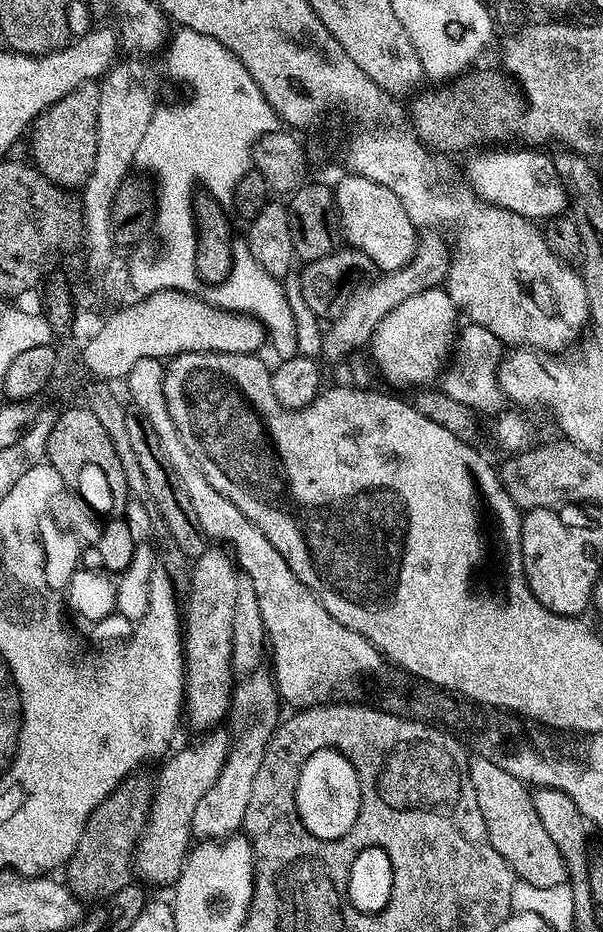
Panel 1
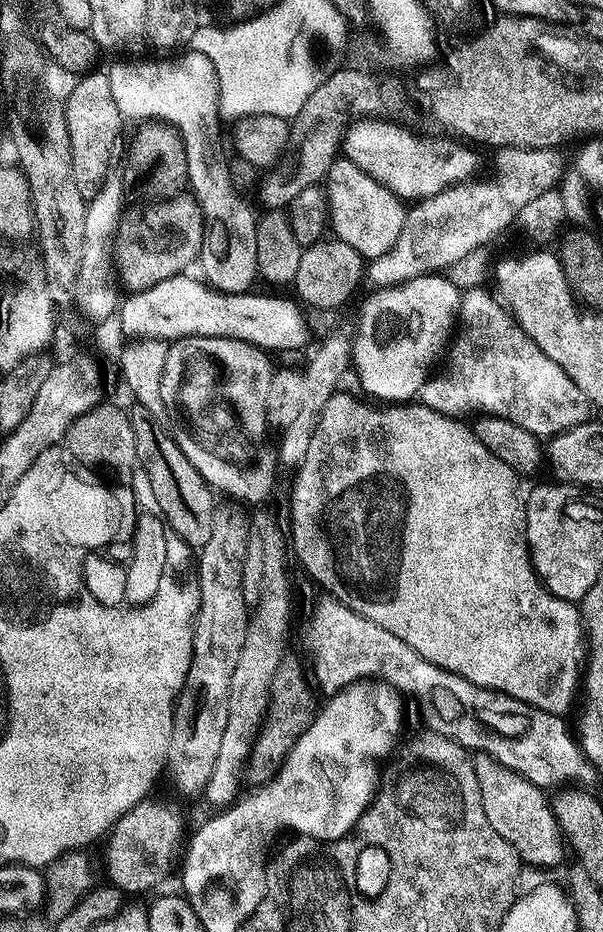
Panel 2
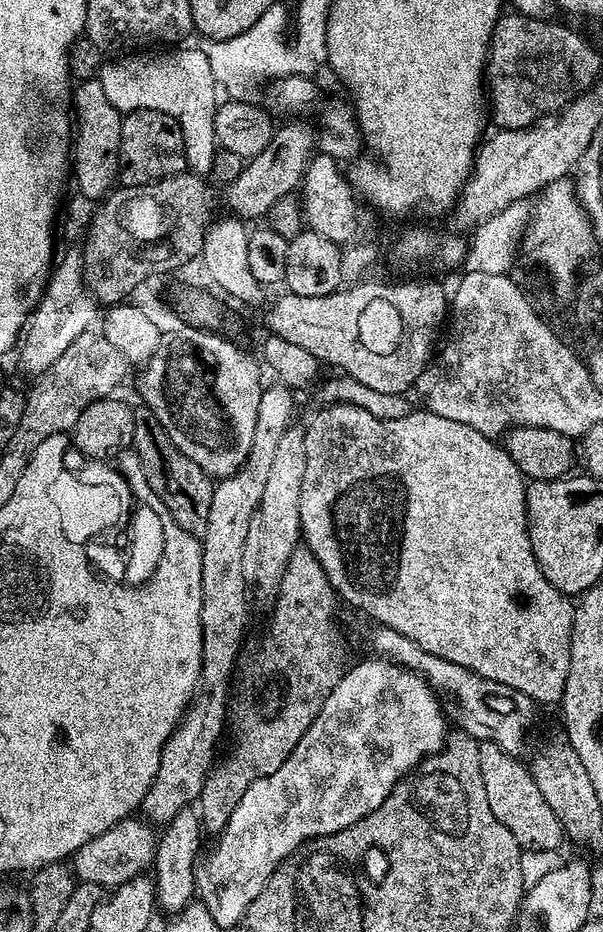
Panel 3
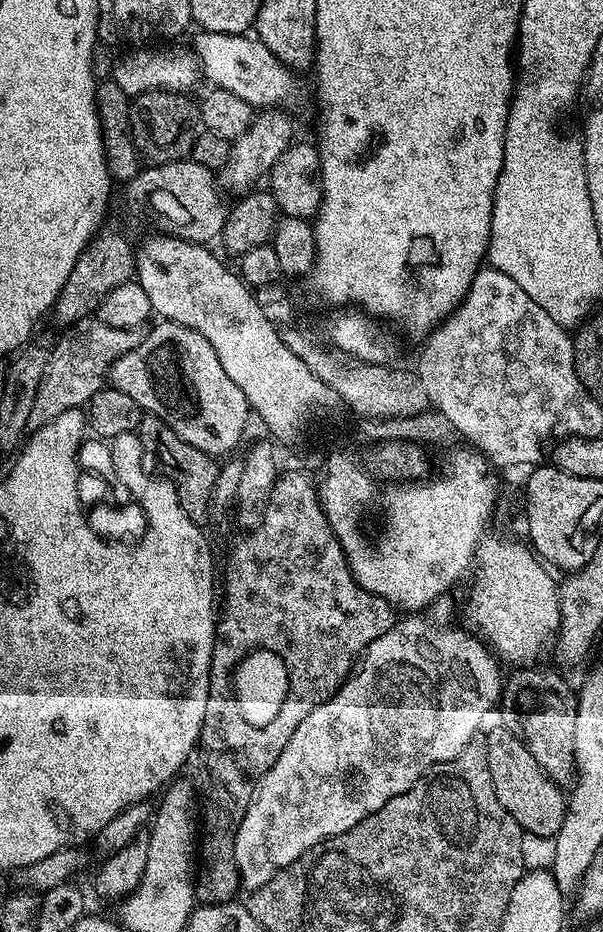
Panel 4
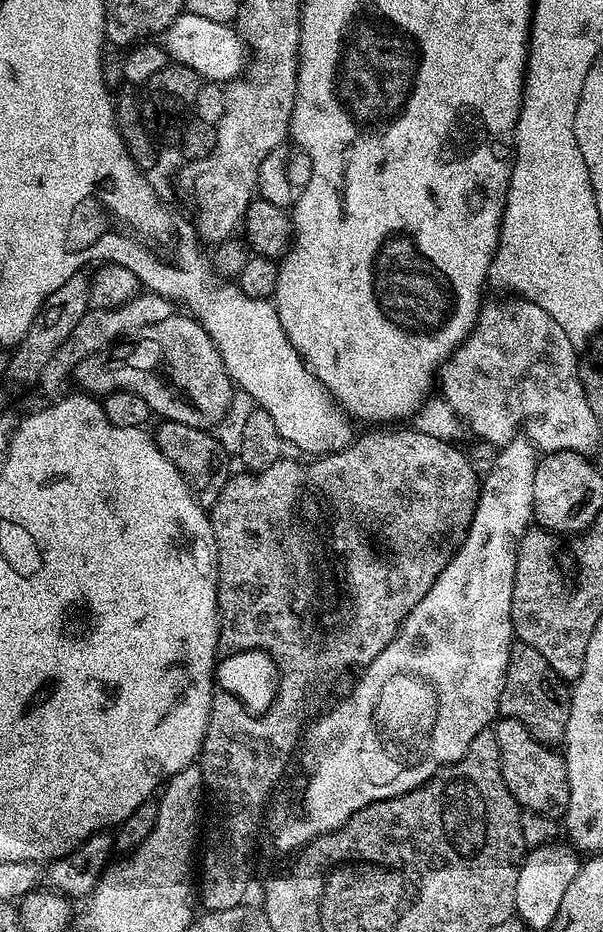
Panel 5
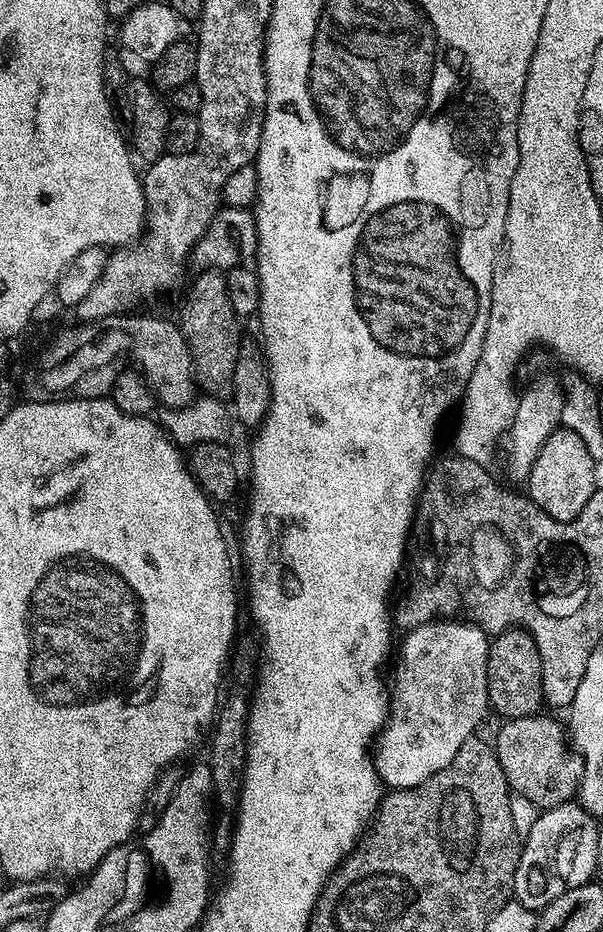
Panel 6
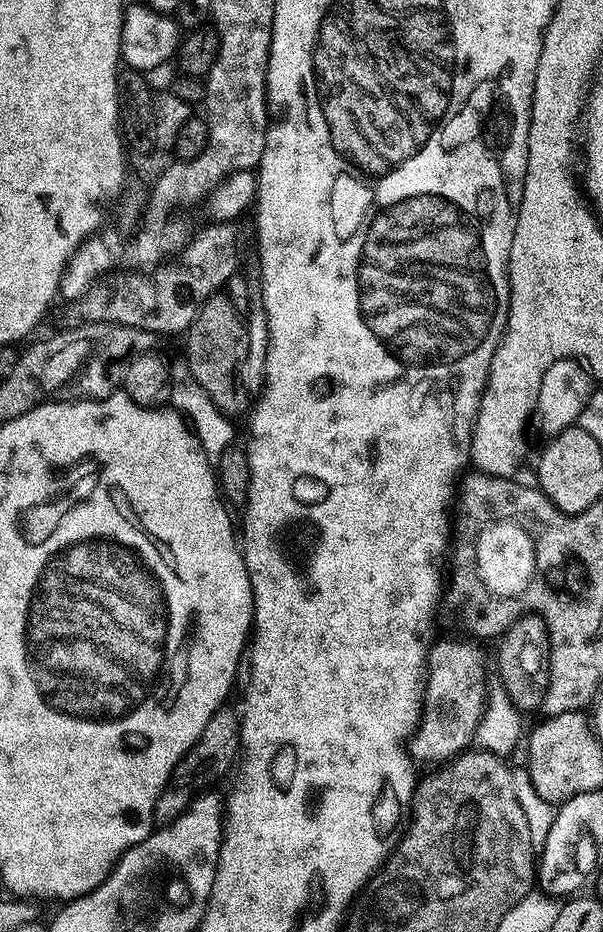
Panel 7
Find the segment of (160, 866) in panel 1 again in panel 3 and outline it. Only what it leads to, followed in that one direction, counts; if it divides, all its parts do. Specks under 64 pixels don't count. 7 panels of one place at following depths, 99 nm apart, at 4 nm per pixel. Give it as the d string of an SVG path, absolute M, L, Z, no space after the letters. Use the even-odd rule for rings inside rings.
M129 818L110 826L110 830L98 834L98 838L90 838L90 842L83 844L70 857L70 867L77 881L99 884L101 889L111 890L151 869L158 847L156 832L157 829L143 819Z

